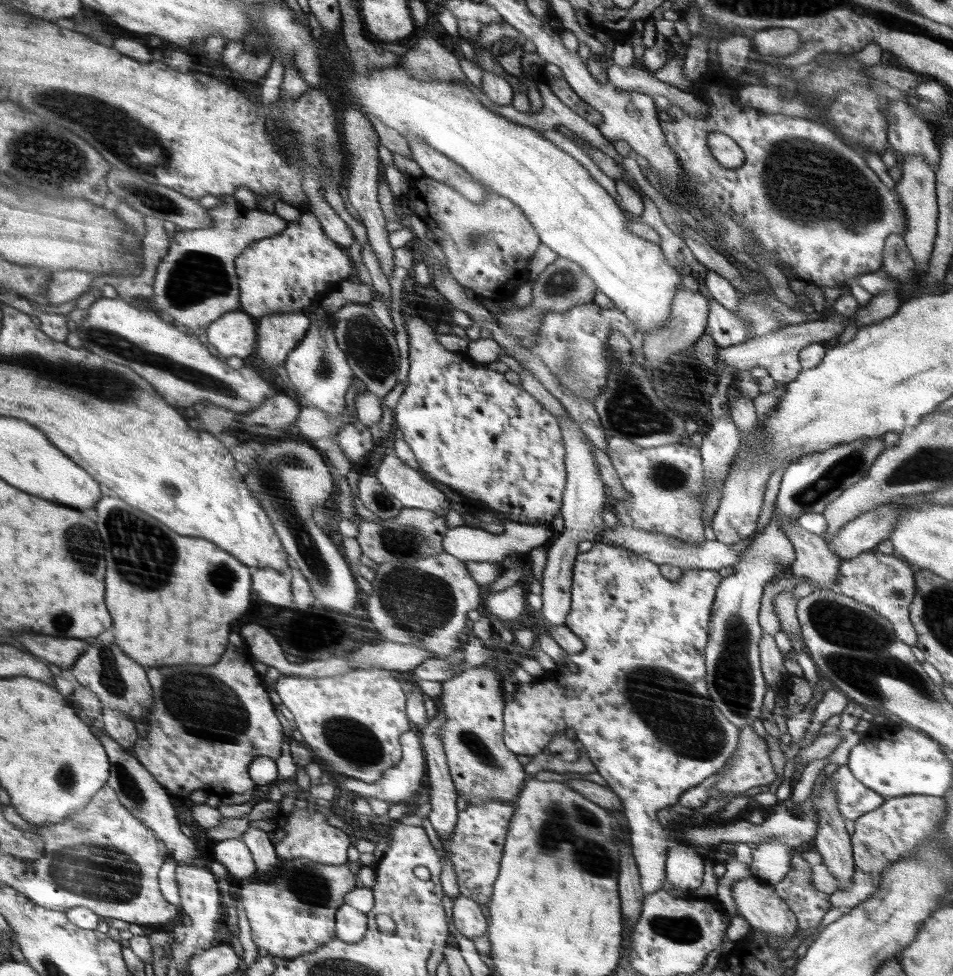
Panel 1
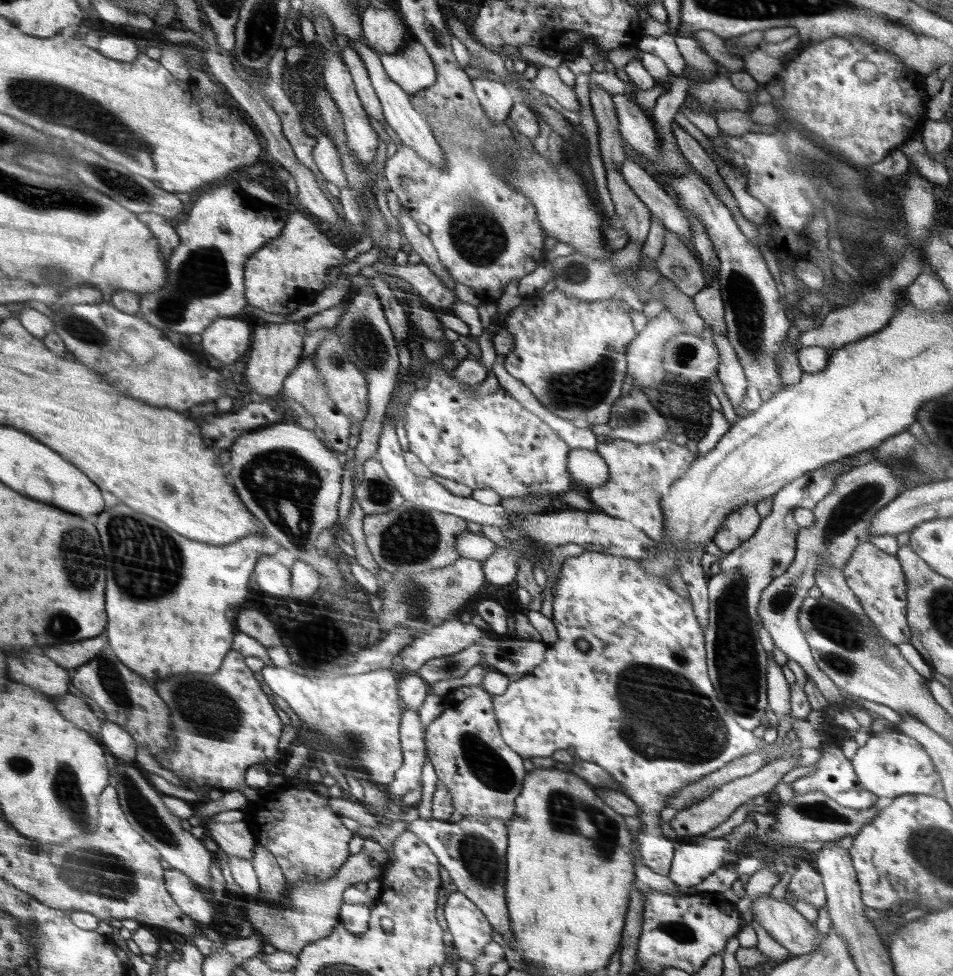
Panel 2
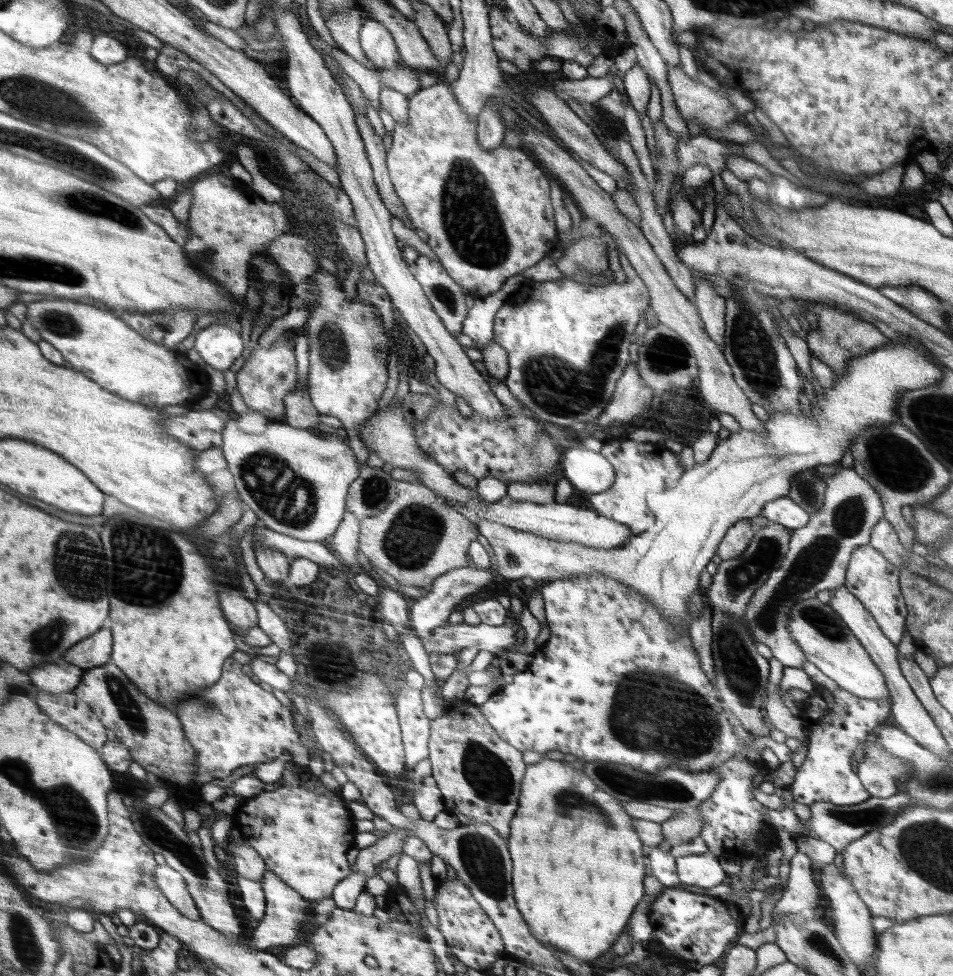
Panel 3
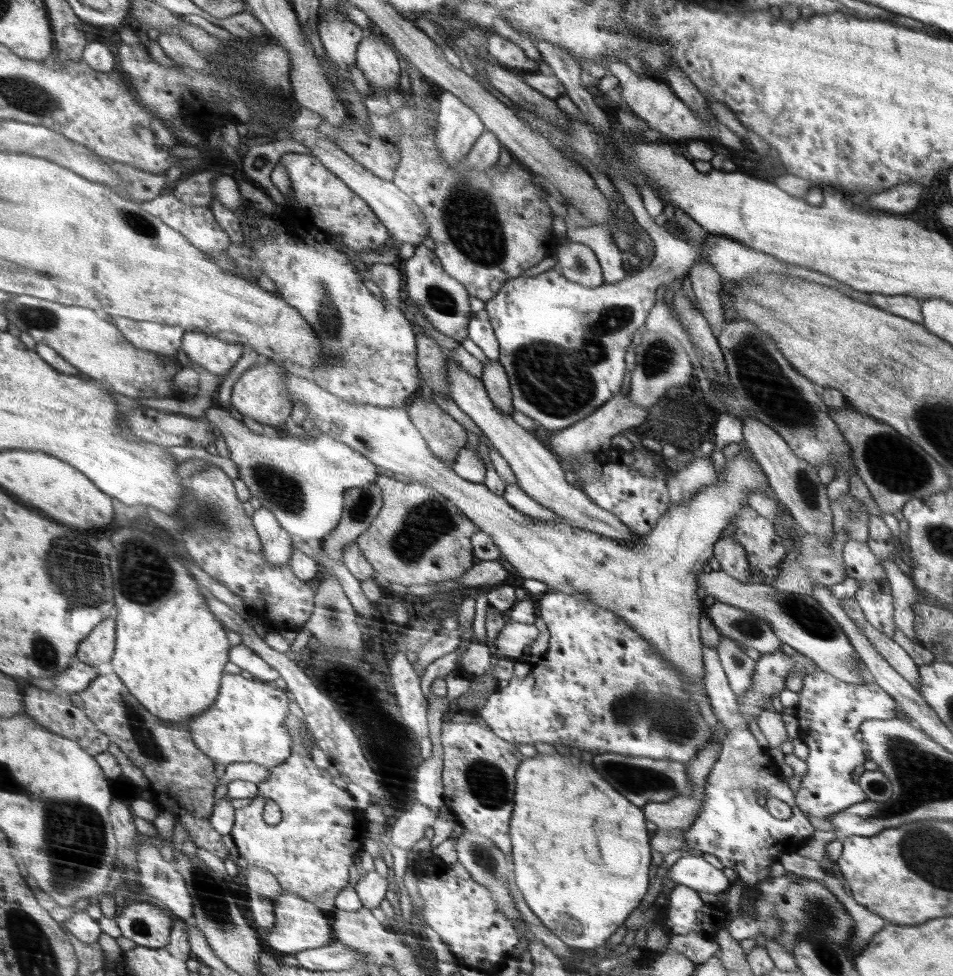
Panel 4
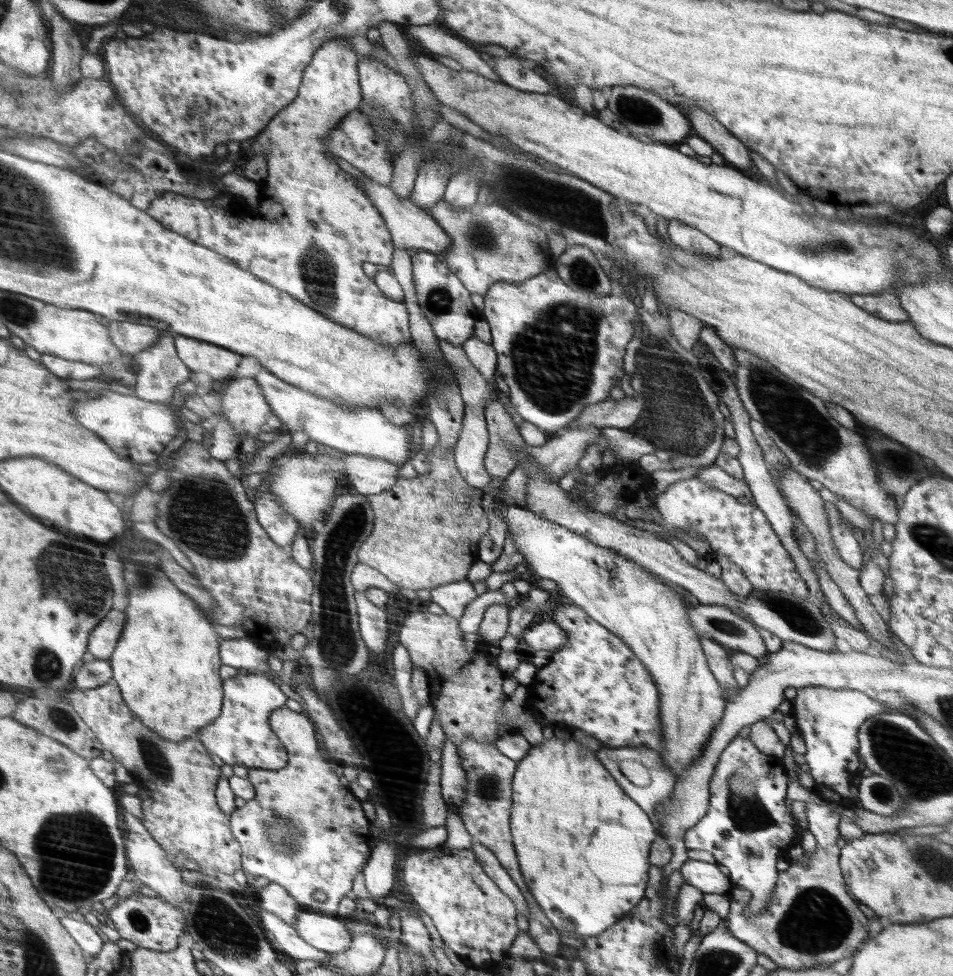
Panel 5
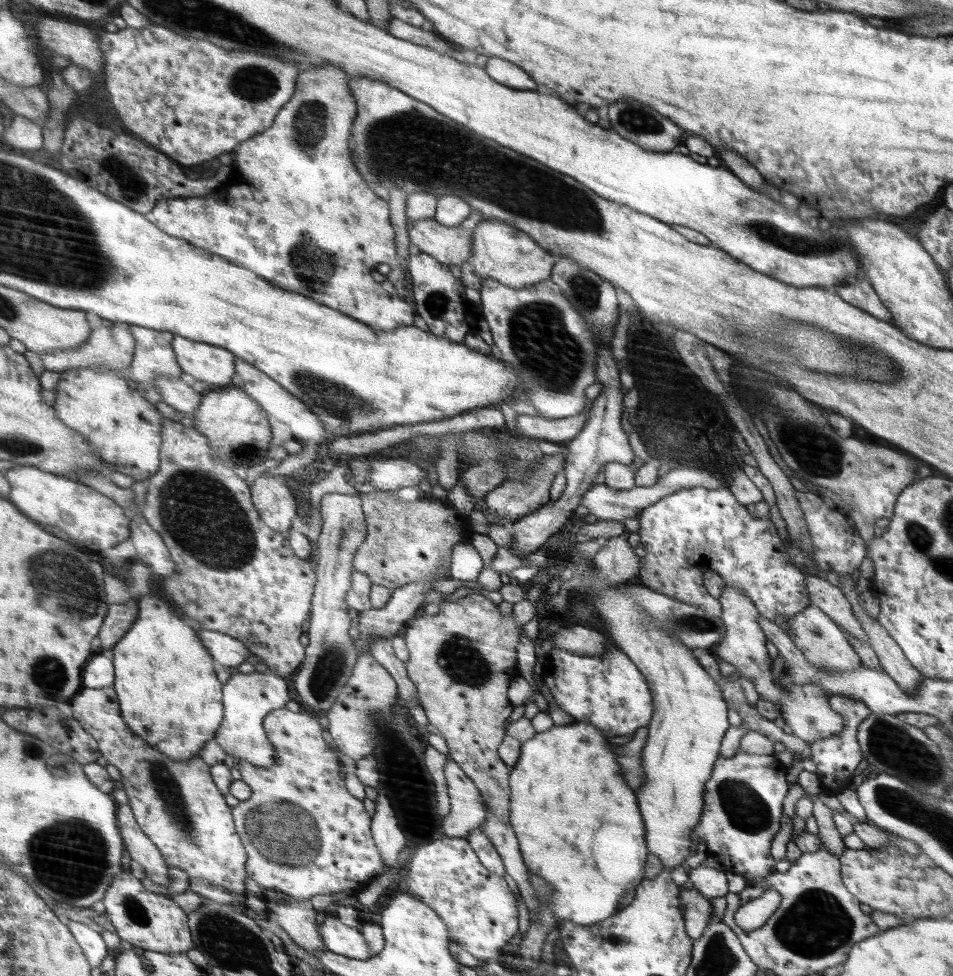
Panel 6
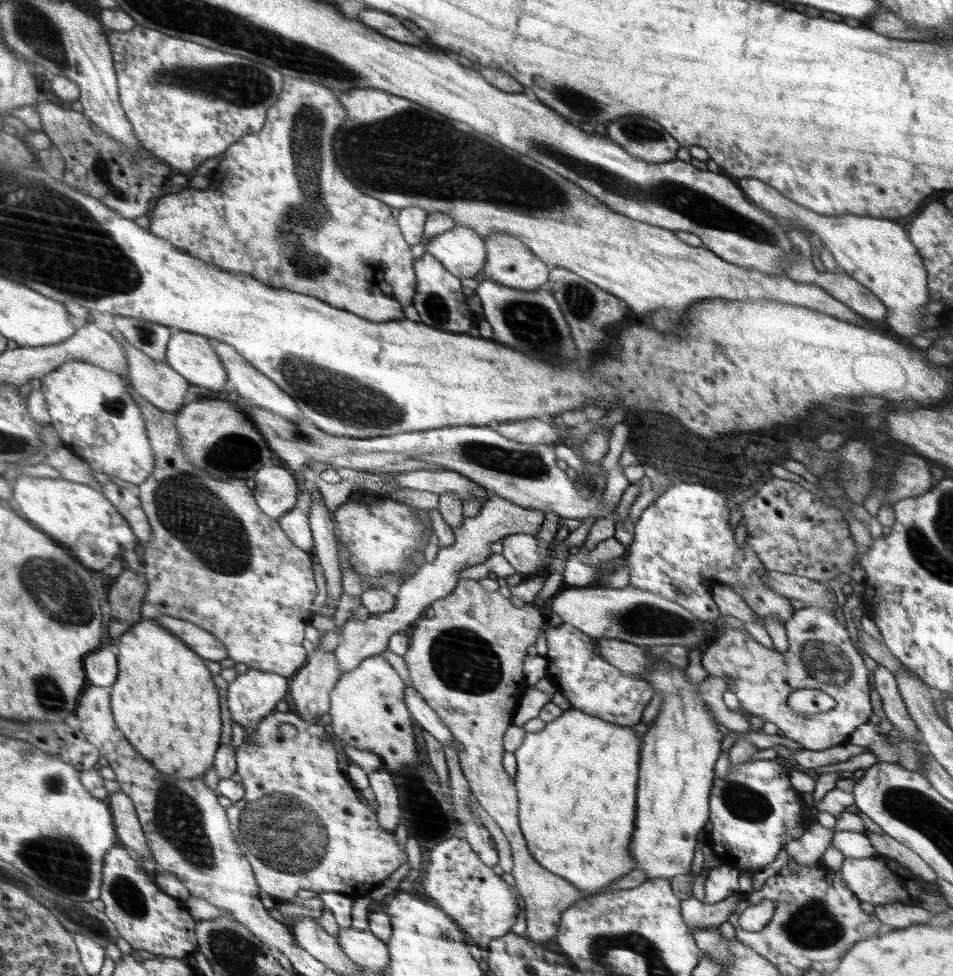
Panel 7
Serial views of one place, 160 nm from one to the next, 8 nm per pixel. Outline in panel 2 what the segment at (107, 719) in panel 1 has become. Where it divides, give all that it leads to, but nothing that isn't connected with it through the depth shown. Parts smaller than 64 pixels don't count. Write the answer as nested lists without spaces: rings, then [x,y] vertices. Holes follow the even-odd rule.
[[[106,721],[100,729],[100,739],[106,745],[106,750],[120,763],[135,762],[137,745],[128,731],[122,726]]]

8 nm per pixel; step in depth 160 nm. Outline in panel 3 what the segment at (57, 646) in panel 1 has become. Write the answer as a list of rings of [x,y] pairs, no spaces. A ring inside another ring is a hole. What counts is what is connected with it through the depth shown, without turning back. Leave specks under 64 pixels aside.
[[[102,628],[101,631],[81,640],[65,652],[65,662],[82,670],[102,666],[110,661],[113,652],[113,631]]]

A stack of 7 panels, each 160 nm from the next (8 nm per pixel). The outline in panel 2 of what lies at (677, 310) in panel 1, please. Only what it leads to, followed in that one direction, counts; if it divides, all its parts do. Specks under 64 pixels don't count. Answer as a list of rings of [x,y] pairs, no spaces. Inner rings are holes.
[[[663,310],[656,318],[647,322],[641,334],[629,346],[629,374],[632,378],[632,388],[656,388],[662,383],[665,377],[665,371],[661,363],[663,348],[666,342],[680,333],[686,333],[683,324],[670,311]]]

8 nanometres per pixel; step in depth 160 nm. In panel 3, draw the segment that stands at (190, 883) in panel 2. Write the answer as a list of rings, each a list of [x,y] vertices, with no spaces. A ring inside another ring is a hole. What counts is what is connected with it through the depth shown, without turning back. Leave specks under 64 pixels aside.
[[[167,864],[158,865],[155,871],[155,881],[165,896],[183,914],[190,917],[190,920],[201,920],[201,911],[189,891],[184,877],[176,869],[170,868]]]

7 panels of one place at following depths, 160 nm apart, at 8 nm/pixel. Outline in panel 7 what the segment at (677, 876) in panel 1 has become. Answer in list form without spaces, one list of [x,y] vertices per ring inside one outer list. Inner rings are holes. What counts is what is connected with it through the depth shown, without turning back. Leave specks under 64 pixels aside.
[[[721,865],[710,870],[705,879],[705,897],[703,901],[714,904],[728,899],[738,890],[738,871],[730,866]]]

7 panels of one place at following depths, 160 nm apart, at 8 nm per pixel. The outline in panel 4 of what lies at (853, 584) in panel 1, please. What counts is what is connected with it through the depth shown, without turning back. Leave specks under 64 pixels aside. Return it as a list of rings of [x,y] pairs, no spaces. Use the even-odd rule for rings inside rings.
[[[848,540],[844,546],[845,574],[850,578],[855,578],[860,582],[860,588],[856,591],[854,598],[858,601],[863,610],[866,620],[876,630],[892,638],[894,634],[894,601],[890,590],[889,580],[882,563],[876,558],[876,555],[870,550],[865,542],[857,540]]]

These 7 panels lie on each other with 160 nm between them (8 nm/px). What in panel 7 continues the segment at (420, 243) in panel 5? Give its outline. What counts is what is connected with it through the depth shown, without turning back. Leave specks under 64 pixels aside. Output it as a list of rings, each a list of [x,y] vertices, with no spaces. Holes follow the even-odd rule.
[[[454,226],[428,241],[423,241],[426,253],[442,262],[453,276],[475,279],[484,268],[485,260],[488,258],[488,250],[485,249],[485,241],[478,236],[477,232],[469,226]]]

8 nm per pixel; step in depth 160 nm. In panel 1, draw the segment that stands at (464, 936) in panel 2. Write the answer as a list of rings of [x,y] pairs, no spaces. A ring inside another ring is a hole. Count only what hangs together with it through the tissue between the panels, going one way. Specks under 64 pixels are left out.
[[[458,895],[453,903],[453,929],[457,929],[470,940],[488,931],[488,922],[477,901],[468,896]]]

